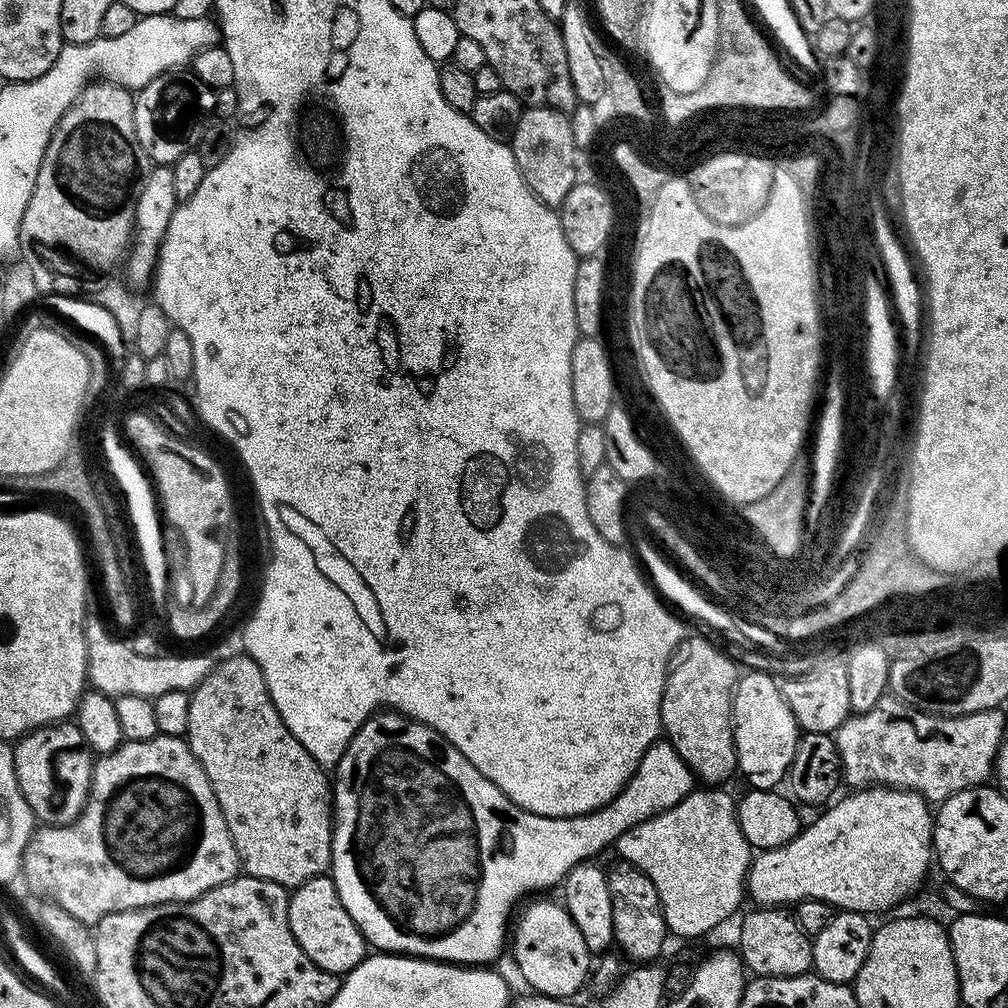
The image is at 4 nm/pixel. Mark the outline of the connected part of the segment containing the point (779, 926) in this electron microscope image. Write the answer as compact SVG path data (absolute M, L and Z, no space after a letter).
M756 906L753 912L743 913L744 921L740 924L740 948L738 955L744 962L745 969L753 977L757 976L803 976L813 971L812 940L798 926L795 915L780 906Z

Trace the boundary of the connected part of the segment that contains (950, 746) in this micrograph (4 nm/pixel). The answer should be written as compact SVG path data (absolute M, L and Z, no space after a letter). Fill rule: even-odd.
M885 694L866 713L849 715L844 725L834 733L843 783L849 784L852 790L877 786L904 788L908 792L917 792L929 802L942 802L953 792L979 788L987 781L984 780L987 776L993 775L1000 743L1006 738L1002 713L1000 708L991 708L965 716L937 716L911 708L895 696Z

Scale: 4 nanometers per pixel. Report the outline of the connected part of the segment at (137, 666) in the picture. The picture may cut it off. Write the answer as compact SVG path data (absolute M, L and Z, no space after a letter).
M95 618L84 625L88 643L88 678L87 683L103 696L113 698L122 694L138 694L155 698L170 690L188 692L202 683L204 677L212 671L214 660L208 656L166 656L142 657L136 654L128 642L115 640L104 629L104 624Z

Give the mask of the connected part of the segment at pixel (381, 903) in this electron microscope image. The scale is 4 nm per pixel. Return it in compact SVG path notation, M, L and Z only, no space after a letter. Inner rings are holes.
M381 710L375 716L368 717L368 721L356 731L334 769L334 827L330 875L336 884L338 898L342 898L342 906L346 906L346 914L354 918L365 941L371 947L372 944L376 947L373 949L384 954L418 956L422 960L438 960L445 964L488 966L493 963L491 960L499 958L503 948L505 951L510 921L521 901L533 894L543 893L540 892L543 888L552 888L555 884L556 887L563 885L564 879L568 877L575 864L583 864L596 858L596 855L607 844L608 847L615 845L616 839L626 834L626 830L678 806L678 802L682 802L682 798L686 798L693 790L694 777L690 766L681 758L678 750L674 750L674 746L667 738L661 738L648 747L642 762L638 762L638 770L634 770L634 774L628 779L624 789L605 808L600 808L597 812L587 812L581 816L567 816L566 818L550 818L542 814L534 814L522 810L513 800L506 798L506 794L502 794L502 790L498 790L498 786L494 786L494 782L490 782L486 774L480 773L470 763L470 758L462 754L462 750L446 742L446 738L442 738L438 730L434 730L428 724L418 724L414 720L409 720L408 717L398 712Z

